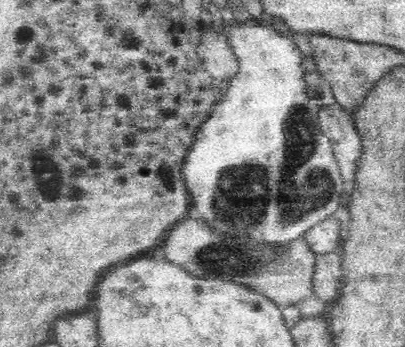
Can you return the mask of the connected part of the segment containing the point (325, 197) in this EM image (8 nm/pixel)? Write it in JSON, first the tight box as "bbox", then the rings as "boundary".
{"bbox":[182,17,344,255],"boundary":[[[252,17],[247,19],[245,23],[234,22],[228,27],[228,31],[229,42],[231,42],[231,46],[233,46],[238,59],[238,67],[235,75],[229,81],[229,88],[224,94],[218,96],[208,118],[201,123],[194,142],[185,156],[185,163],[182,167],[184,186],[188,191],[192,215],[200,218],[200,221],[204,221],[204,225],[208,229],[222,235],[222,237],[247,239],[247,241],[253,241],[253,243],[265,243],[267,247],[272,249],[272,253],[275,253],[275,255],[285,255],[289,245],[295,239],[303,238],[311,227],[315,227],[323,219],[335,215],[335,211],[341,205],[344,183],[340,169],[337,166],[337,162],[335,162],[330,141],[328,141],[327,137],[319,129],[316,111],[320,106],[307,97],[305,84],[302,80],[305,69],[303,67],[304,55],[297,48],[292,38],[281,28],[277,26],[263,26],[258,19]]]}

